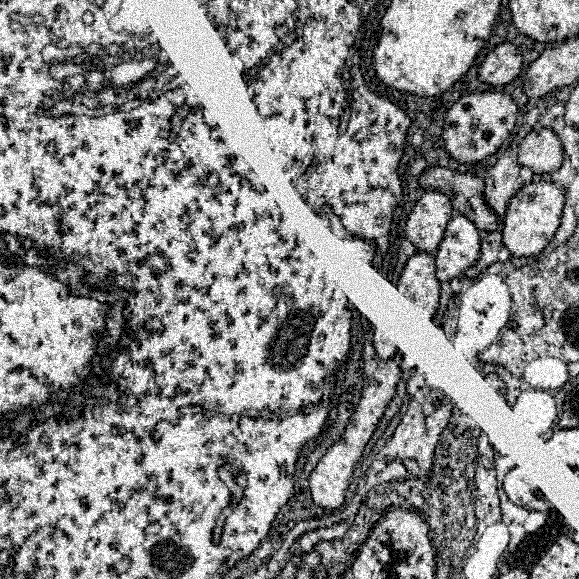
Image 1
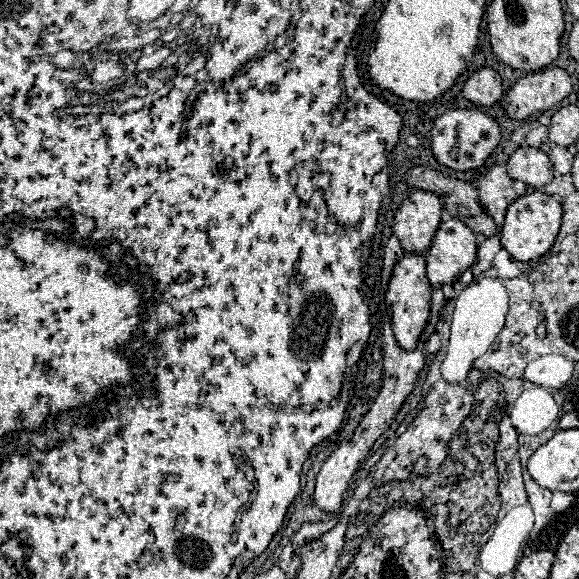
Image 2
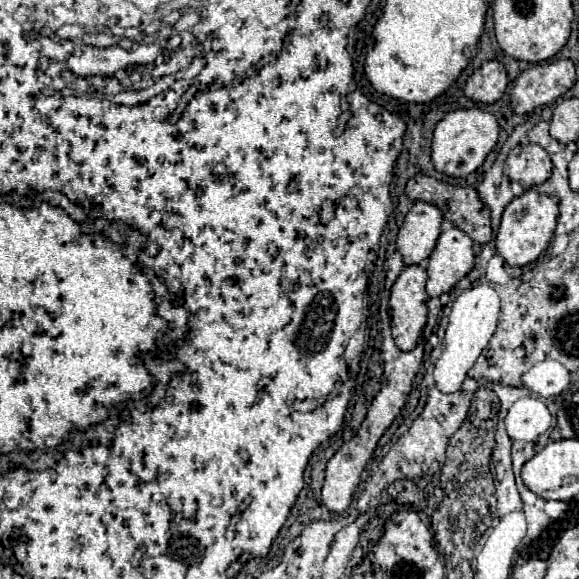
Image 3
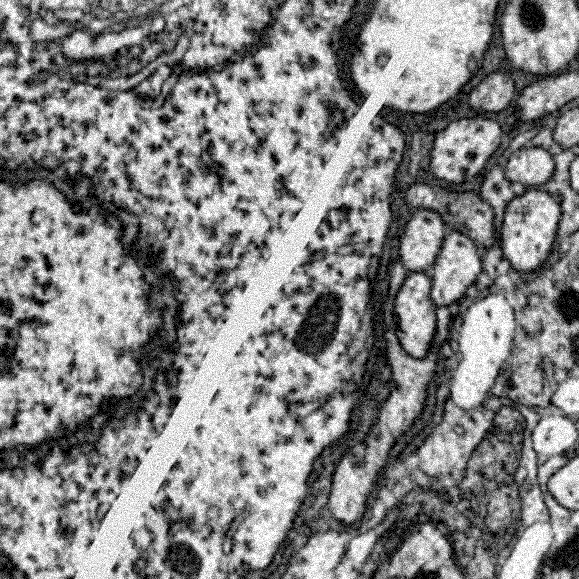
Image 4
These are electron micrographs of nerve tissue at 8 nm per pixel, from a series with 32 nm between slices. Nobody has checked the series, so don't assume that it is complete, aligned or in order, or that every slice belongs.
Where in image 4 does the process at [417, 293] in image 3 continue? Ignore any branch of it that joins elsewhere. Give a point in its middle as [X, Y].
[416, 309]

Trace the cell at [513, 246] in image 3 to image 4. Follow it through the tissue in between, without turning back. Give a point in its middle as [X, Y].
[530, 221]

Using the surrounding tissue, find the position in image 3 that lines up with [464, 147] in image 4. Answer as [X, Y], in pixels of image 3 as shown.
[463, 141]

